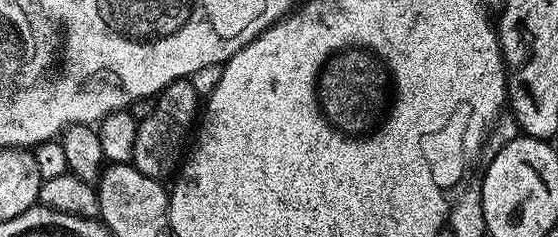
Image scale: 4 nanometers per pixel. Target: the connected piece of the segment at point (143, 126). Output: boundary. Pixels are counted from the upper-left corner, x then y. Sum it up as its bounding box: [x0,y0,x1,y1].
[130,78,202,181]

